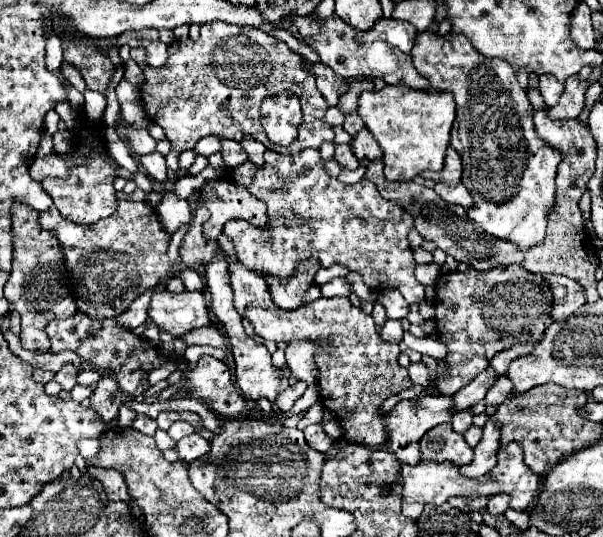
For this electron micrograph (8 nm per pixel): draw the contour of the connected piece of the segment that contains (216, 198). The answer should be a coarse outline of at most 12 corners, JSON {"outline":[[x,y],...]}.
{"outline":[[216,181],[194,195],[206,205],[208,239],[226,221],[268,225],[266,203],[246,187]]}

